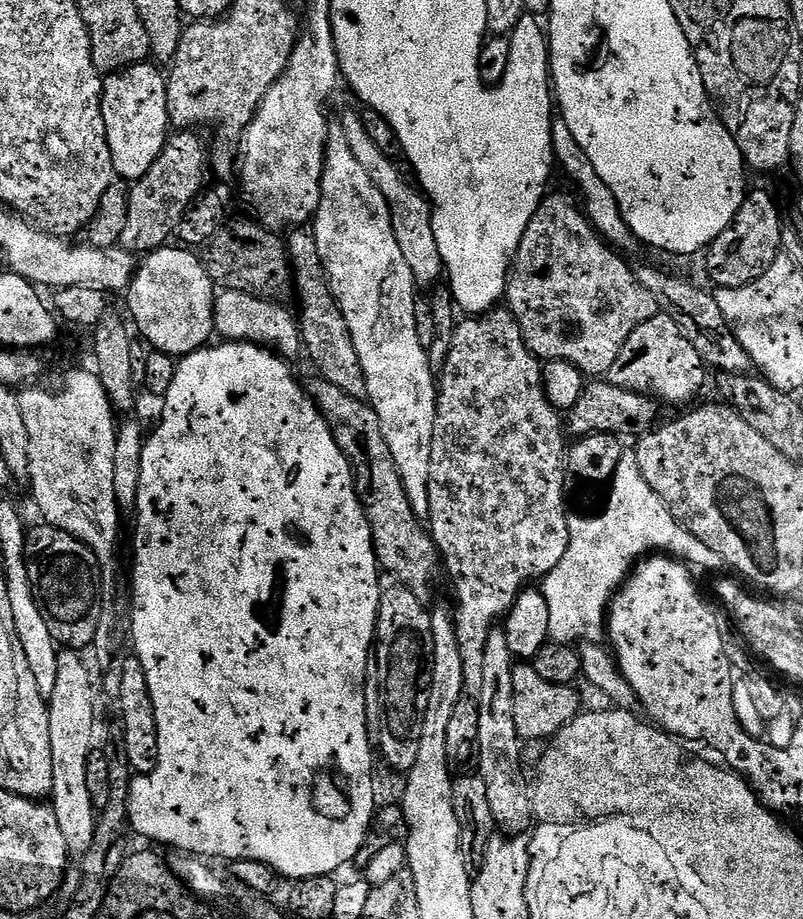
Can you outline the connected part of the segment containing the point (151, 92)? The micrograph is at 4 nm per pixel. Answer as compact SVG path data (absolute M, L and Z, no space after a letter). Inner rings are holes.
M148 62L133 64L131 68L109 75L105 80L108 81L104 84L104 93L98 96L102 144L106 149L111 171L116 171L127 182L135 182L144 177L150 166L154 166L164 150L164 127L167 129L170 124L166 80L161 69Z

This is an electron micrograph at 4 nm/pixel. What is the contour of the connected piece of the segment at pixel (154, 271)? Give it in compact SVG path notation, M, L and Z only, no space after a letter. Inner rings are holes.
M165 246L143 260L124 296L132 322L143 340L173 360L205 347L215 331L216 287L203 259L195 251Z

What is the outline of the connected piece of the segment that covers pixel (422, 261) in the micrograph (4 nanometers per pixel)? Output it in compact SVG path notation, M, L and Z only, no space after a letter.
M348 112L341 118L344 127L342 139L348 143L349 152L358 160L358 166L368 178L378 187L379 192L386 198L389 216L392 218L392 235L396 241L397 251L407 268L410 276L422 286L432 286L443 277L443 264L437 243L434 241L431 205L427 199L409 182L402 178L397 168L386 158L381 148L376 144L368 128L355 116Z

